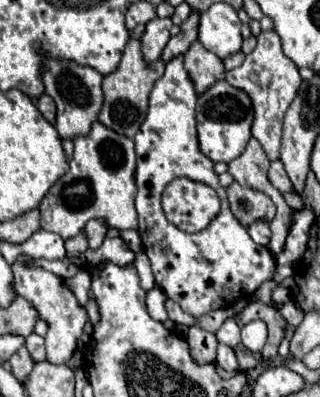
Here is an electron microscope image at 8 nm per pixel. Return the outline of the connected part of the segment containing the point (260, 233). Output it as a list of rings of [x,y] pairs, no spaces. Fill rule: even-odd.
[[[254,223],[252,227],[248,227],[248,233],[250,233],[250,237],[252,237],[252,239],[254,239],[258,245],[268,247],[272,231],[270,231],[270,227],[268,227],[266,223]]]

